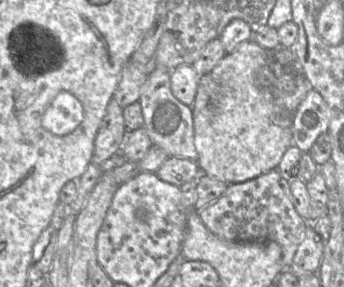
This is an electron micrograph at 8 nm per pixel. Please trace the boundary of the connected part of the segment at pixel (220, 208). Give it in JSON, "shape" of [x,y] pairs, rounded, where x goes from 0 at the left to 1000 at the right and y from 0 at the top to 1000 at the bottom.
{"shape":[[[805,592],[663,645],[631,697],[576,735],[576,746],[599,794],[642,836],[802,843],[817,861],[823,941],[843,937],[866,857],[884,833],[887,801],[907,780],[858,732],[843,638]]]}

